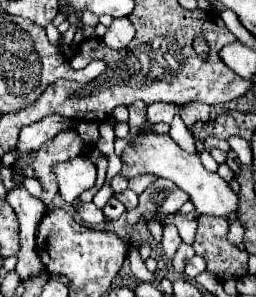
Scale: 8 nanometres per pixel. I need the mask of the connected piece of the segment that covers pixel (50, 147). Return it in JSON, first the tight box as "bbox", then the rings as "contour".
{"bbox":[32,130,92,210],"contour":[[[70,130],[66,134],[58,134],[58,138],[52,138],[38,150],[38,154],[34,154],[34,160],[32,160],[34,178],[44,188],[44,194],[40,196],[40,200],[44,202],[46,210],[52,206],[54,196],[58,192],[58,186],[54,186],[54,178],[50,178],[50,166],[54,166],[54,162],[64,162],[66,158],[72,158],[78,154],[88,156],[90,150],[92,146],[86,146],[80,140],[80,136],[74,130]]]}

